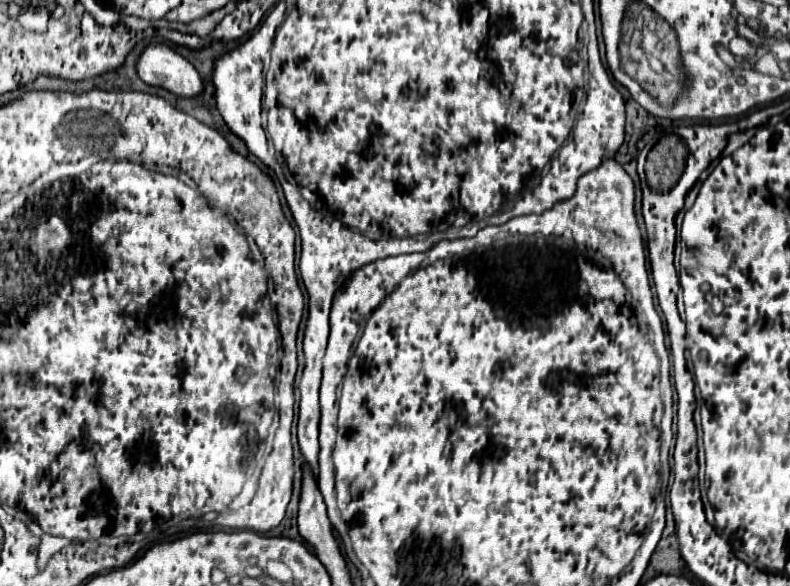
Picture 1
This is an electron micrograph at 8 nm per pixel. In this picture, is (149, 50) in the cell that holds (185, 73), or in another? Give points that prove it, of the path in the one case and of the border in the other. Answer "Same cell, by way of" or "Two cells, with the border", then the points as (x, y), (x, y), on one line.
Same cell, by way of (180, 74)

